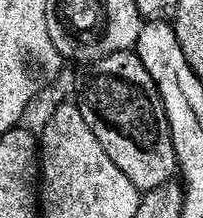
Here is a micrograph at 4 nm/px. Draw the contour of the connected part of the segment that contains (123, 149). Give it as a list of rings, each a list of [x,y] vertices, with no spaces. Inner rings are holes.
[[[134,50],[115,53],[92,63],[83,76],[77,104],[82,109],[85,122],[97,136],[109,158],[137,186],[140,193],[152,192],[172,183],[179,172],[179,159],[173,146],[171,127],[165,106],[145,62]]]

